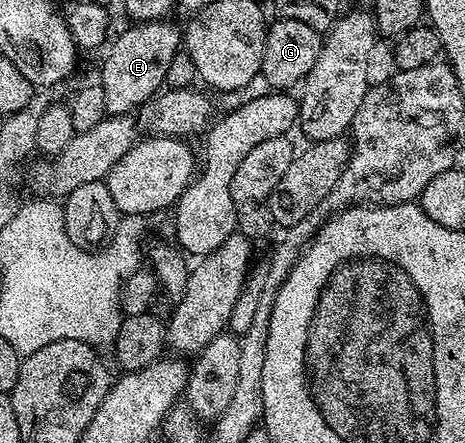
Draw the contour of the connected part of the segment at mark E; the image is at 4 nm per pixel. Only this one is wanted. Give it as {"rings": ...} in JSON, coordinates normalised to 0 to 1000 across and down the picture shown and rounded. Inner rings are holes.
{"rings":[[[363,41],[297,47],[280,56],[288,61],[258,72],[256,79],[252,72],[234,90],[226,108],[228,126],[219,133],[215,172],[230,262],[295,253],[295,242],[297,248],[312,244],[351,203],[361,174],[361,147],[370,147],[370,129],[387,120],[396,97],[394,63],[366,50]]]}

